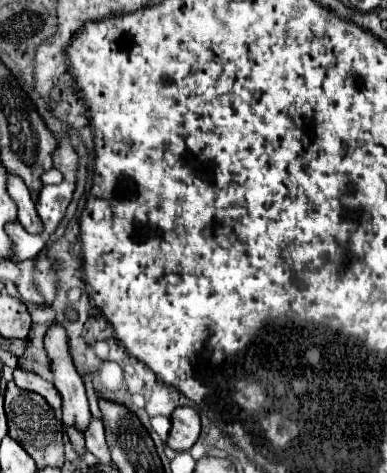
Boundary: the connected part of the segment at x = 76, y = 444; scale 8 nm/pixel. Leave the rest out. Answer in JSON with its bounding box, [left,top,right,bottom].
[66,426,86,457]

